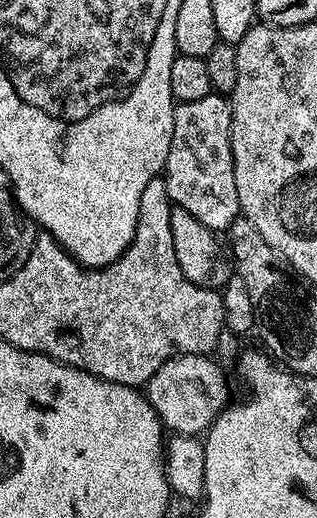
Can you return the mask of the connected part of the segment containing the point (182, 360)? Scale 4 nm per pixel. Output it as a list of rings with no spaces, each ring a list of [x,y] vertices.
[[[177,355],[164,361],[144,384],[144,394],[167,432],[195,437],[209,431],[217,415],[231,402],[230,383],[210,355]]]

